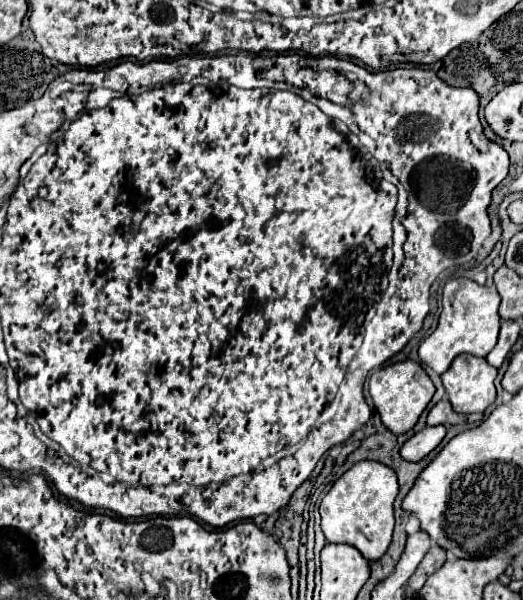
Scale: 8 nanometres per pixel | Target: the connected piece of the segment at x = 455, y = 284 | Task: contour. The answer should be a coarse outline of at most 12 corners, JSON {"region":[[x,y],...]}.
{"region":[[470,278],[442,292],[438,328],[418,356],[436,374],[486,356],[500,332],[500,294]]}

